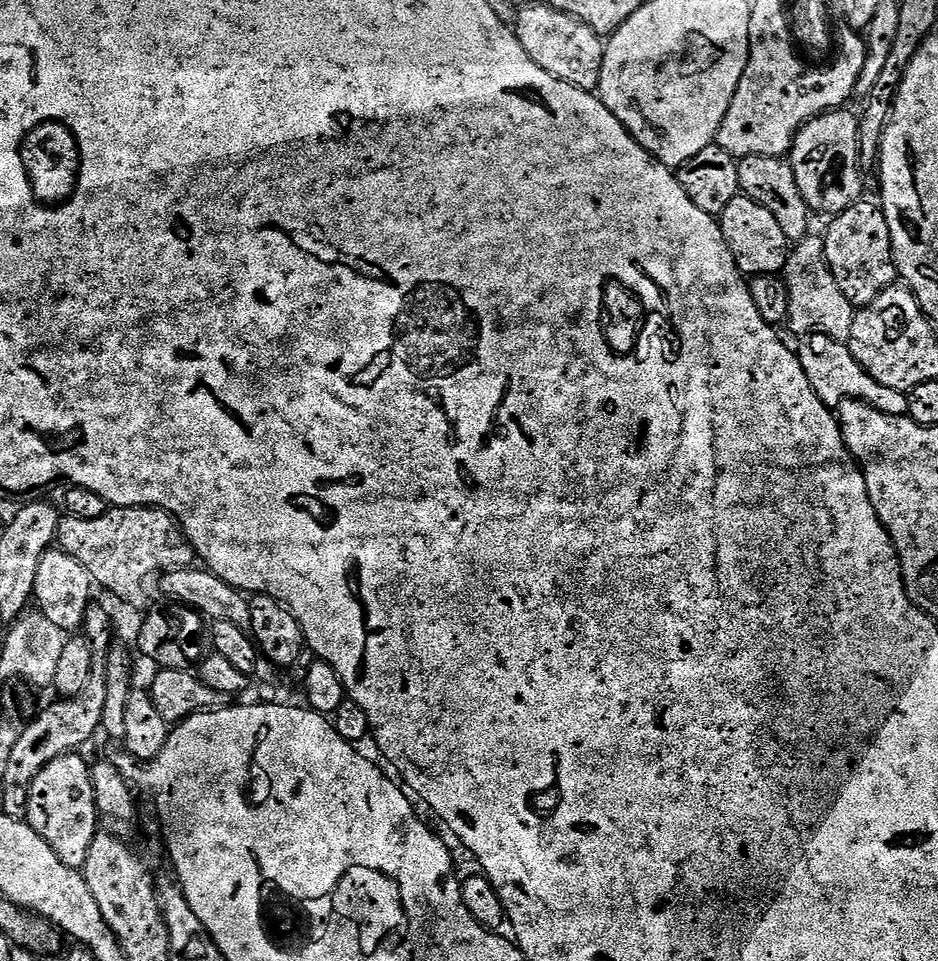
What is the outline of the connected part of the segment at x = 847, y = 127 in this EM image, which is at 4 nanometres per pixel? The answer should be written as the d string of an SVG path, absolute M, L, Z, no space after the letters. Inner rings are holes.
M833 110L812 117L792 143L794 178L798 178L798 190L802 190L809 209L835 214L861 199L865 173L860 167L860 121L855 111L848 111Z

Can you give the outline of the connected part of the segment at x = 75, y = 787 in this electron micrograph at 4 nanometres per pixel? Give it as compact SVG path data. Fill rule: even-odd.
M68 752L64 756L54 758L54 762L42 766L42 774L38 774L38 778L34 778L34 786L30 790L26 822L47 842L50 850L54 850L54 854L58 854L58 858L62 858L62 862L66 862L66 866L83 869L86 854L90 854L90 842L94 842L98 831L96 819L98 819L98 813L89 761L84 761L76 752Z

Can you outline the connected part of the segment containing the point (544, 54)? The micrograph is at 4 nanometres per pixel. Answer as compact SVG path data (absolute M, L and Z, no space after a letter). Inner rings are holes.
M547 2L528 4L517 14L514 31L526 54L530 54L530 58L534 58L534 62L538 62L542 70L587 92L596 92L599 89L605 41L577 16L566 14L558 8L551 8Z

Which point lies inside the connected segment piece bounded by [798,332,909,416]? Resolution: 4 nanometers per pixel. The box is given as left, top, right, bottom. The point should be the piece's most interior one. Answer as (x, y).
(836, 375)

